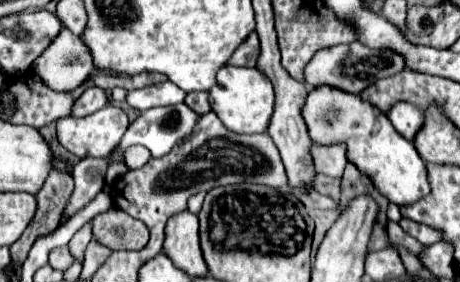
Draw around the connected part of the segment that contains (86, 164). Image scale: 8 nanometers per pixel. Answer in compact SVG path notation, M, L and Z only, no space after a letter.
M84 157L74 165L72 177L74 177L76 189L74 189L72 197L70 197L68 207L64 209L64 215L72 217L80 207L84 207L90 199L94 199L98 191L102 191L108 163L110 163L110 159Z

